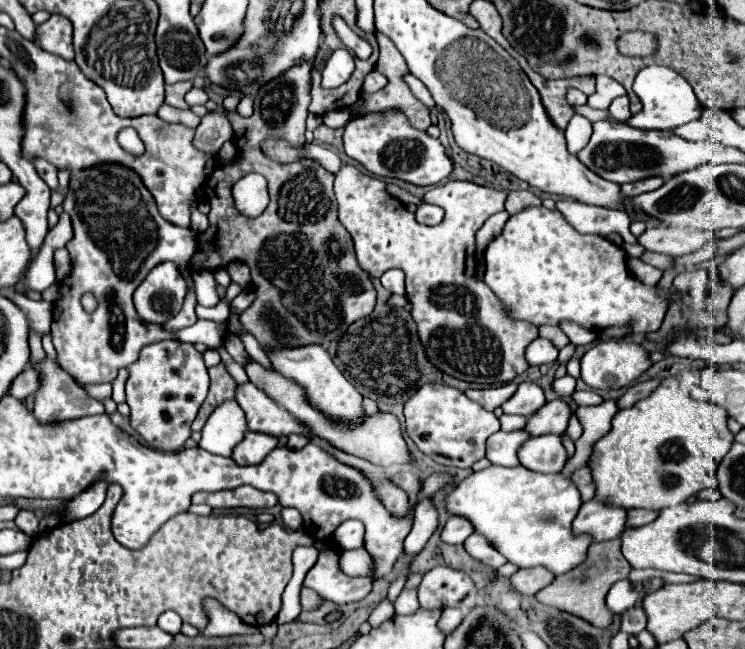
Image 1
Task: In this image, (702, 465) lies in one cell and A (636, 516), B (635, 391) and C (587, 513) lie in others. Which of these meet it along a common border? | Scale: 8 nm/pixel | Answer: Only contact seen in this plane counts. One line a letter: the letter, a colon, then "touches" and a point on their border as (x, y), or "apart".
A: touches (644, 508)
B: touches (640, 399)
C: touches (611, 503)

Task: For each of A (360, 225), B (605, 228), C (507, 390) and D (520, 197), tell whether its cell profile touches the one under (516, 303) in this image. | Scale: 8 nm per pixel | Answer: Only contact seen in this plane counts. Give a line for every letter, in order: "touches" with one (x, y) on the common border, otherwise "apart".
A: touches (503, 307)
B: touches (576, 229)
C: apart
D: touches (524, 209)

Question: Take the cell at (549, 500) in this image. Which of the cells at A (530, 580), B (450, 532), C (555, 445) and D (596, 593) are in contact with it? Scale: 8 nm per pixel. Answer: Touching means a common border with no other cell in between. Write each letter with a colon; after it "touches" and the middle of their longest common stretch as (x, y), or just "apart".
A: touches (541, 566)
B: touches (467, 518)
C: touches (539, 471)
D: touches (577, 565)

